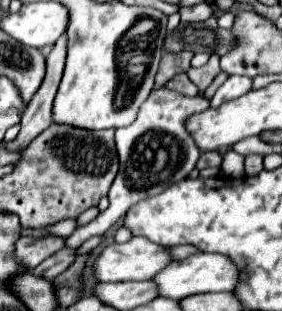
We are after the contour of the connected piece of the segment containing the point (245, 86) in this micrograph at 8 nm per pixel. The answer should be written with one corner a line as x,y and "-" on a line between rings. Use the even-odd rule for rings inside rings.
232,75
226,79
226,83
216,91
216,95
210,99
212,107
222,105
224,101
230,101
232,97
240,97
244,93
248,93
252,89
252,79
250,77
240,77
240,75

